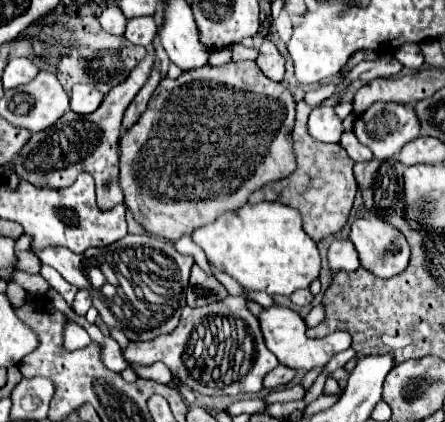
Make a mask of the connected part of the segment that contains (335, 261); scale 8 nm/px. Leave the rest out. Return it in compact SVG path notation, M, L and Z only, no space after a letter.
M334 240L328 250L328 262L330 262L332 272L336 270L354 272L356 268L360 268L358 252L350 240Z

